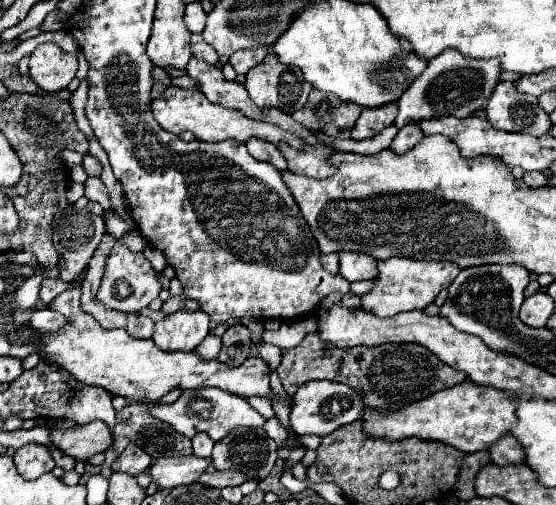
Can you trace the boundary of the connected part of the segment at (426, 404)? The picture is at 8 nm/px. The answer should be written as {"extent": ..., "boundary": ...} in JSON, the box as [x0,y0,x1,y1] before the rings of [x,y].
{"extent":[361,381,517,453],"boundary":[[[463,381],[451,389],[433,393],[431,397],[415,401],[397,411],[365,409],[361,423],[367,437],[381,437],[391,441],[419,437],[423,441],[447,443],[463,453],[475,453],[491,447],[511,431],[511,427],[515,425],[515,407],[517,403],[507,393]]]}

